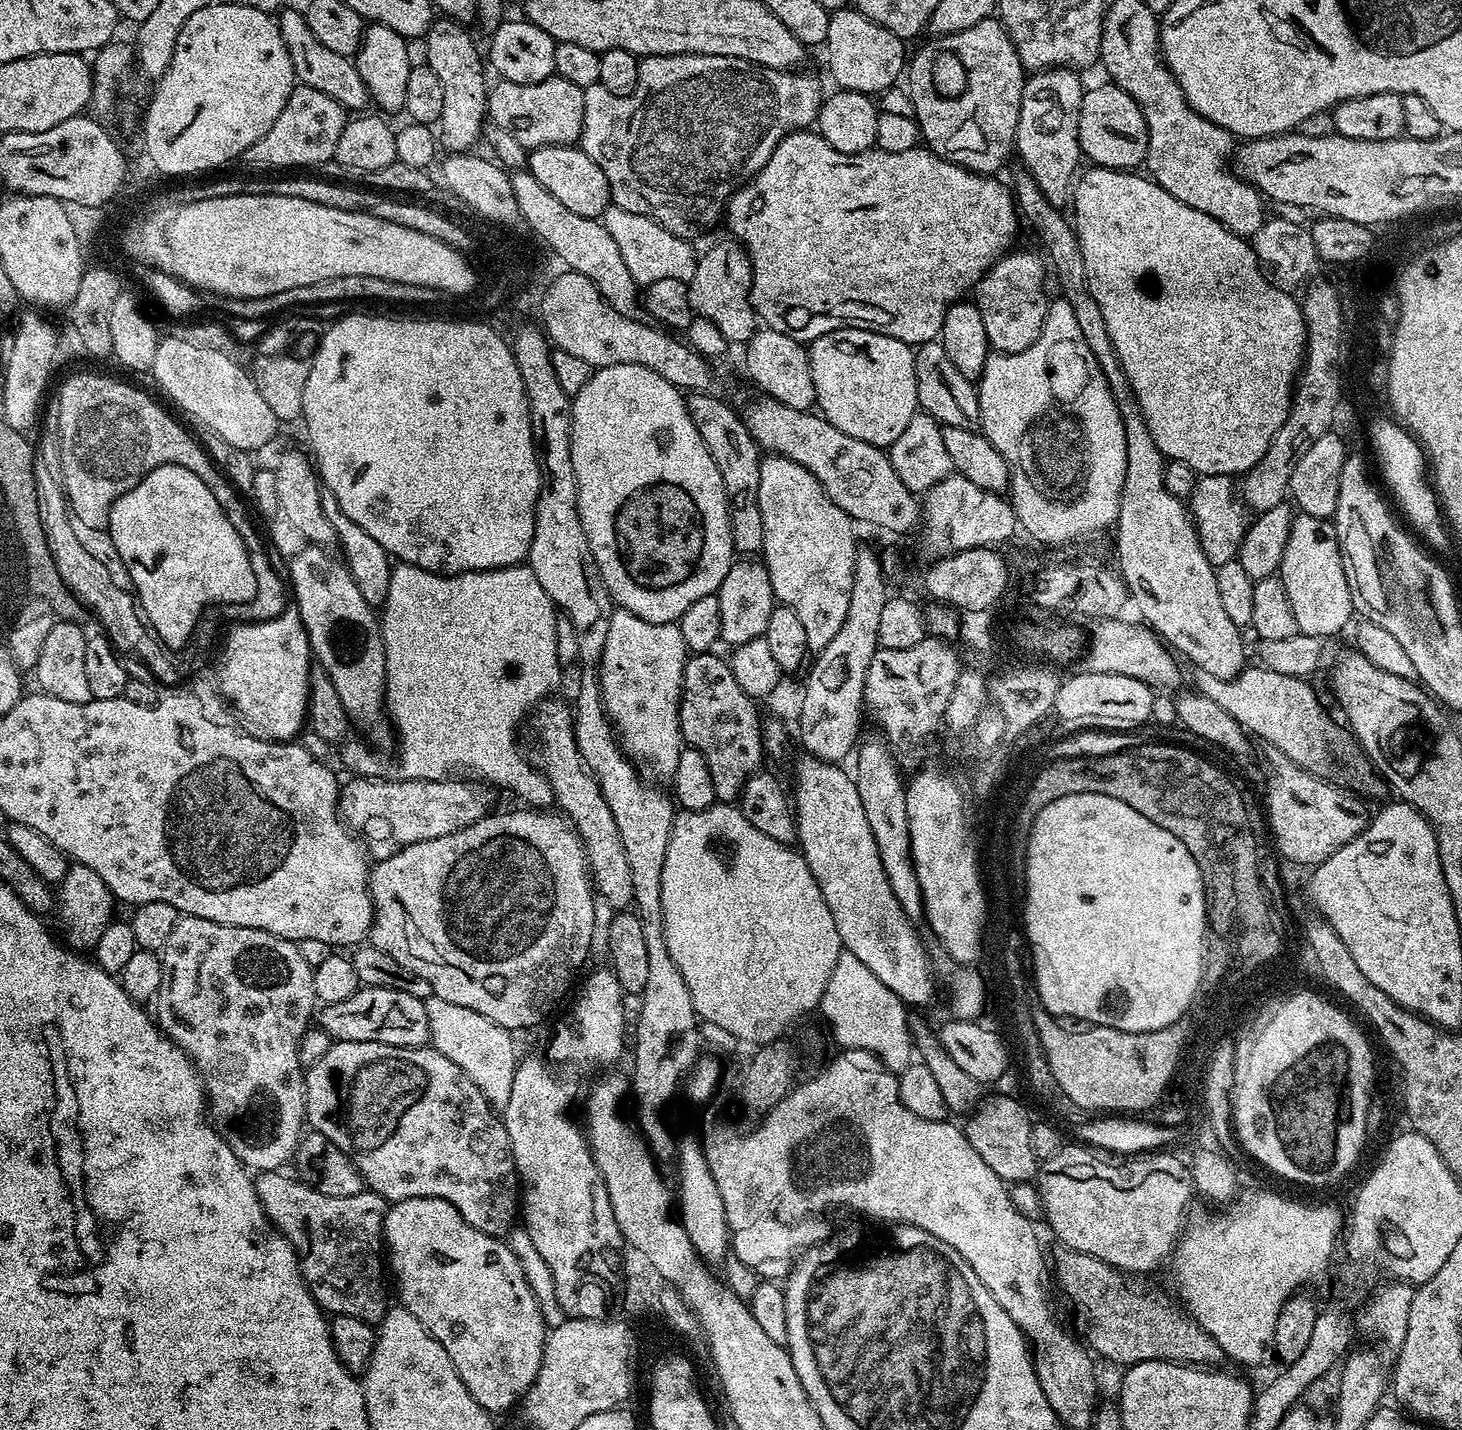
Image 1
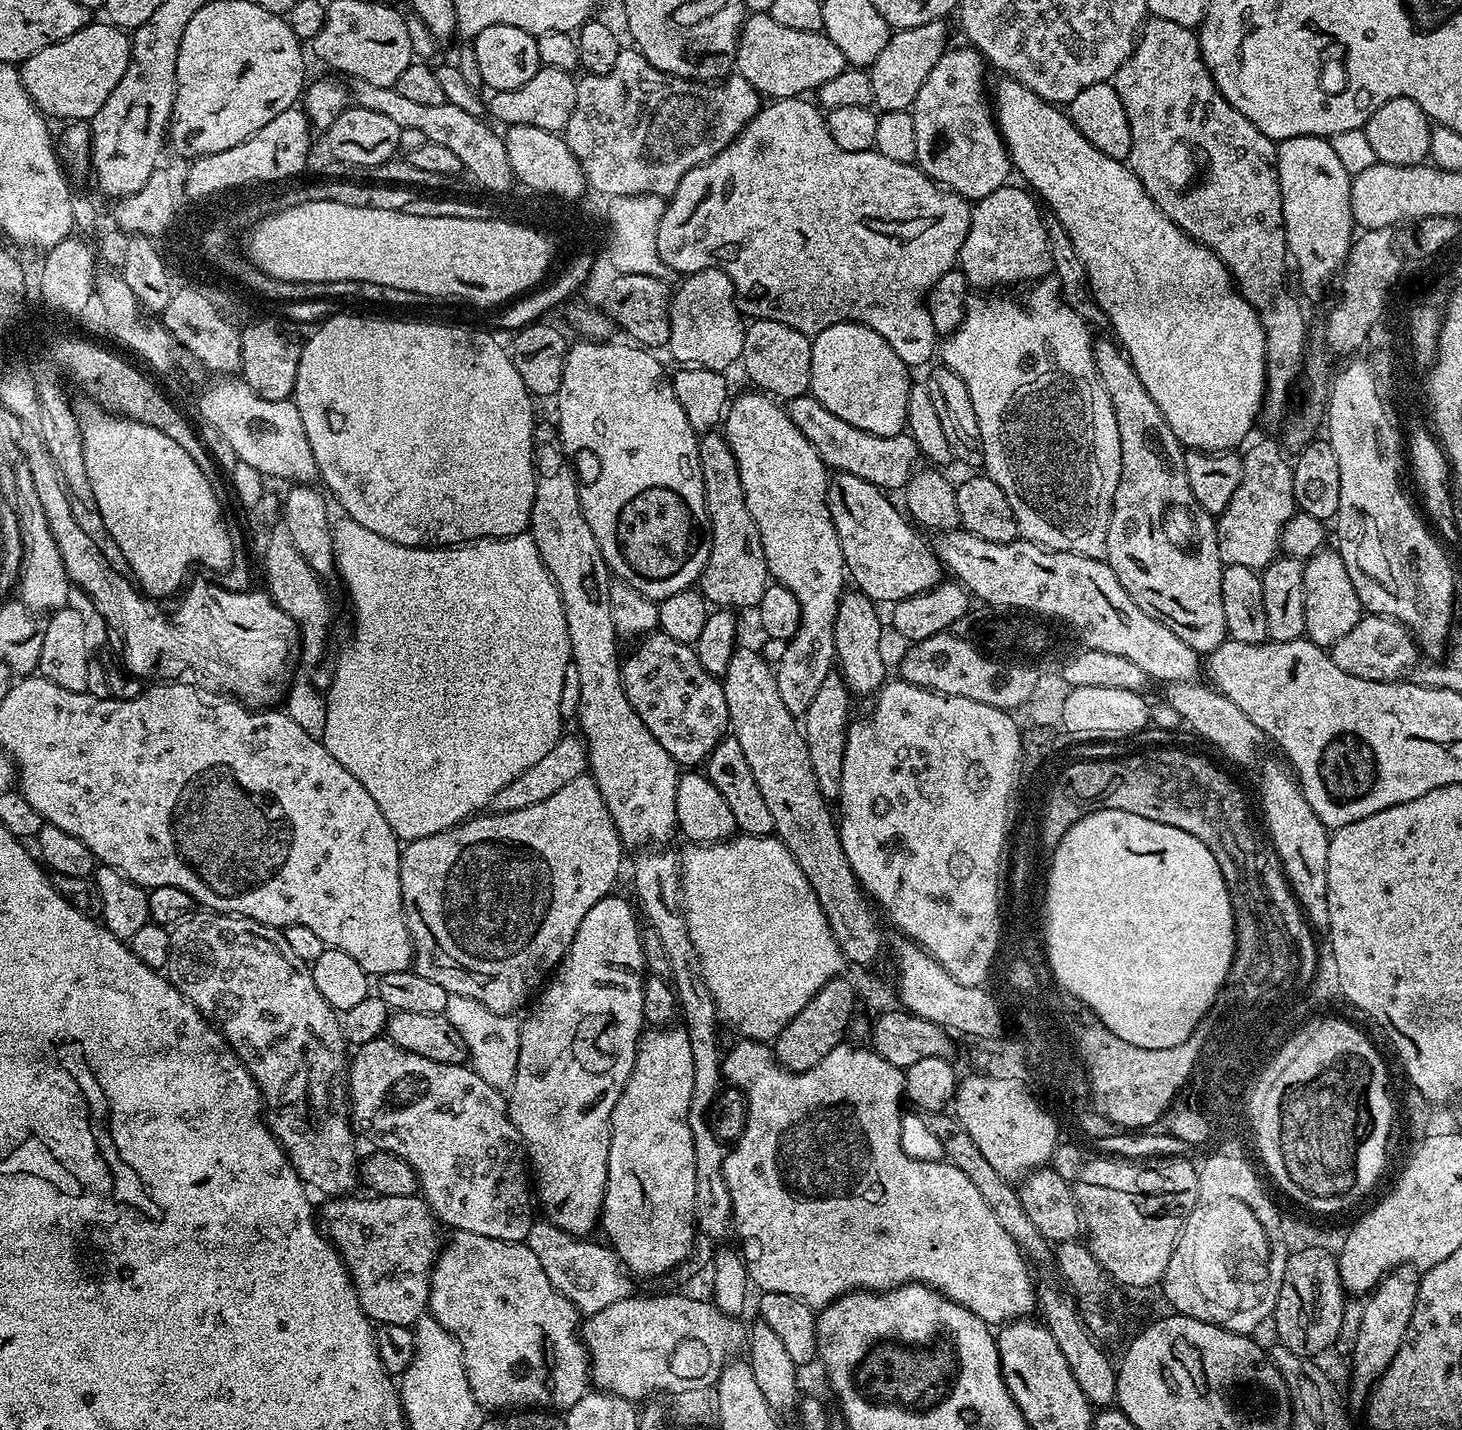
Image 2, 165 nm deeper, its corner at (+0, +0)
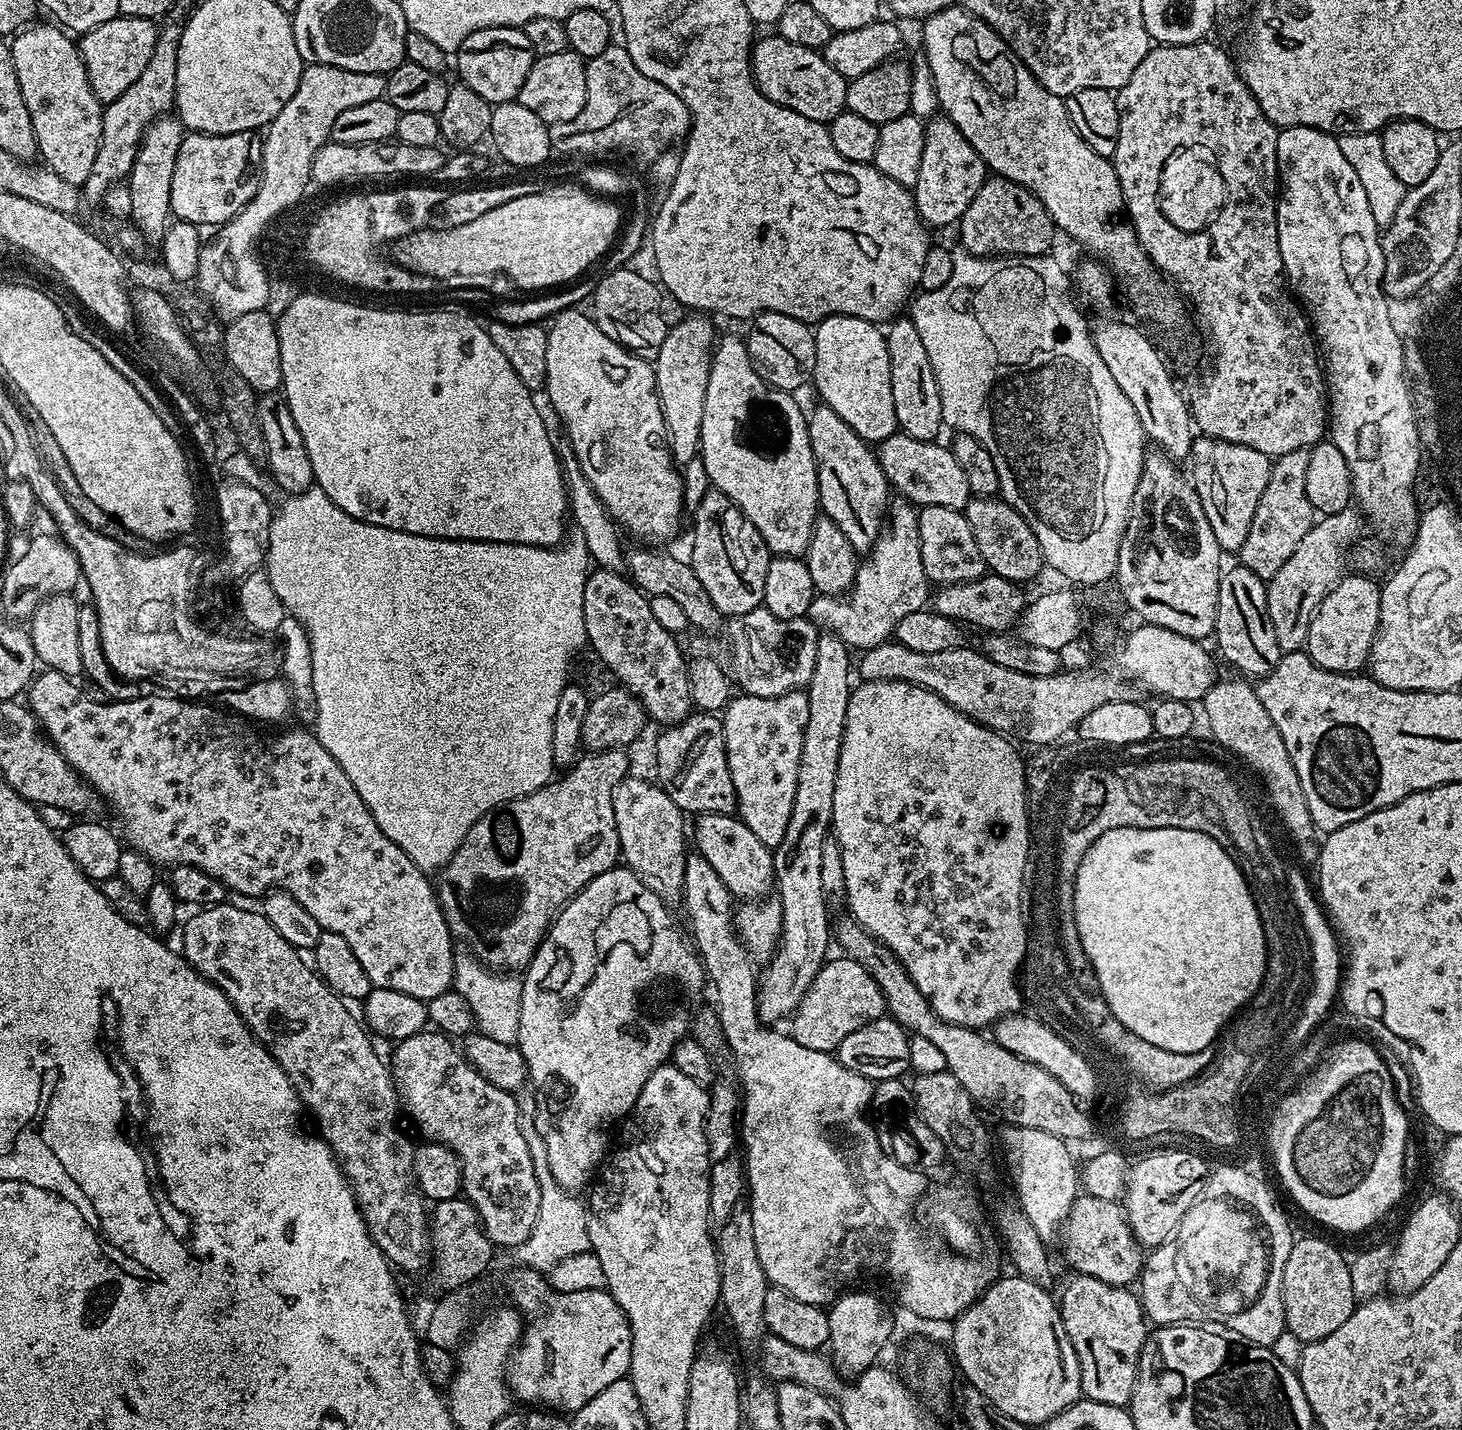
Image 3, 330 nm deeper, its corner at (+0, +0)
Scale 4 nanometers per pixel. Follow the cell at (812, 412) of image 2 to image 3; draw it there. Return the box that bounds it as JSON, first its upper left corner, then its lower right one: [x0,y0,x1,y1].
[878,430,973,510]

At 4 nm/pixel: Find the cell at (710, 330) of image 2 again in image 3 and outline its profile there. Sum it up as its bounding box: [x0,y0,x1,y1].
[654,314,714,466]

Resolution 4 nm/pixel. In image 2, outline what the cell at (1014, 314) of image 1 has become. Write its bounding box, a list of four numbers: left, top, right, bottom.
[958,187,1052,290]

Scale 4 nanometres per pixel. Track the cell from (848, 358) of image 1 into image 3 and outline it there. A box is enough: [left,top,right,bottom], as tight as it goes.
[811,316,897,442]

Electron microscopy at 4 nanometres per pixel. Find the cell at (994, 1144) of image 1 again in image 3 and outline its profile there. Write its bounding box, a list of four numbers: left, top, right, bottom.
[1059,1195,1145,1287]

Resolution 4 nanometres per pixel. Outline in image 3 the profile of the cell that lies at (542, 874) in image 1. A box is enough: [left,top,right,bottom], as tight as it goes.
[434,748,629,970]

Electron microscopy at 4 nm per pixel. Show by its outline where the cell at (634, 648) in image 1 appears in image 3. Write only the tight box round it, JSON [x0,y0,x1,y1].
[532,391,626,572]

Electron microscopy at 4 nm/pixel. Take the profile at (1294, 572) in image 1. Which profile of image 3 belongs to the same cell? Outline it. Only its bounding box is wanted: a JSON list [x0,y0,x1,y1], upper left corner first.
[1306,575,1381,674]

